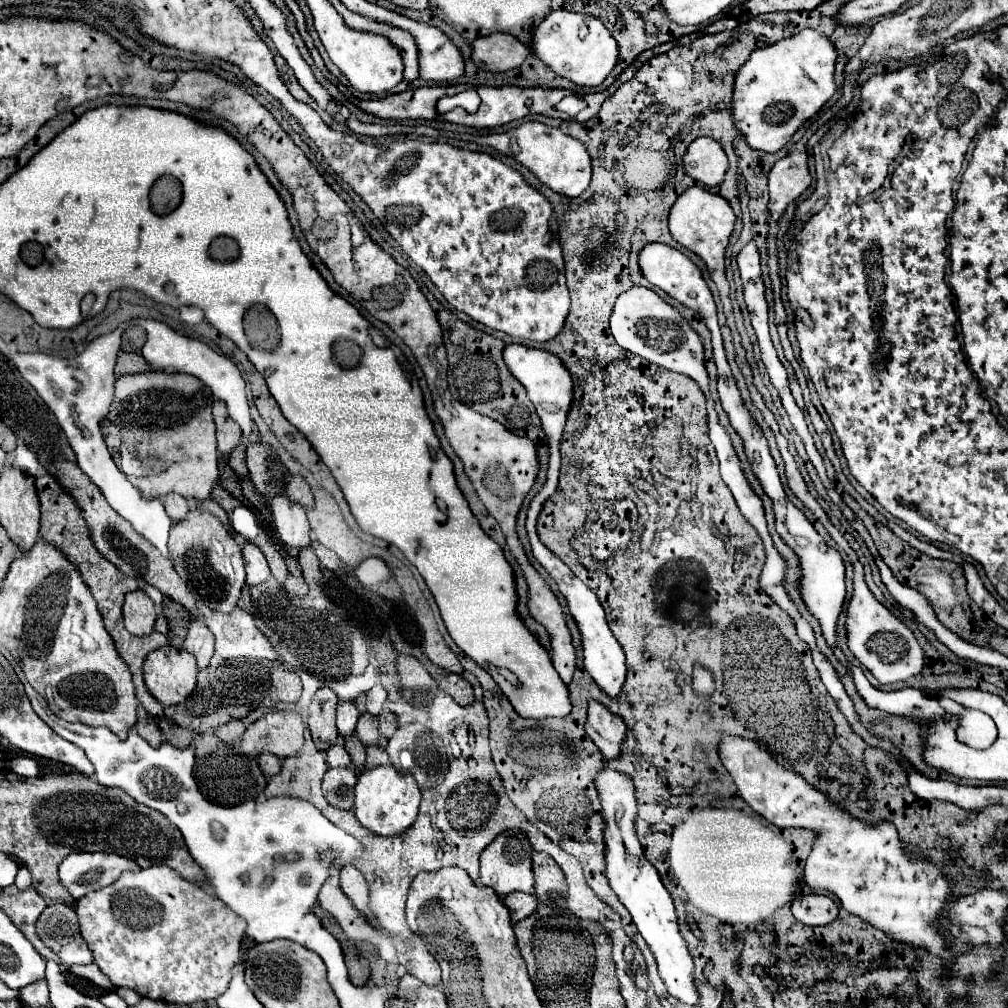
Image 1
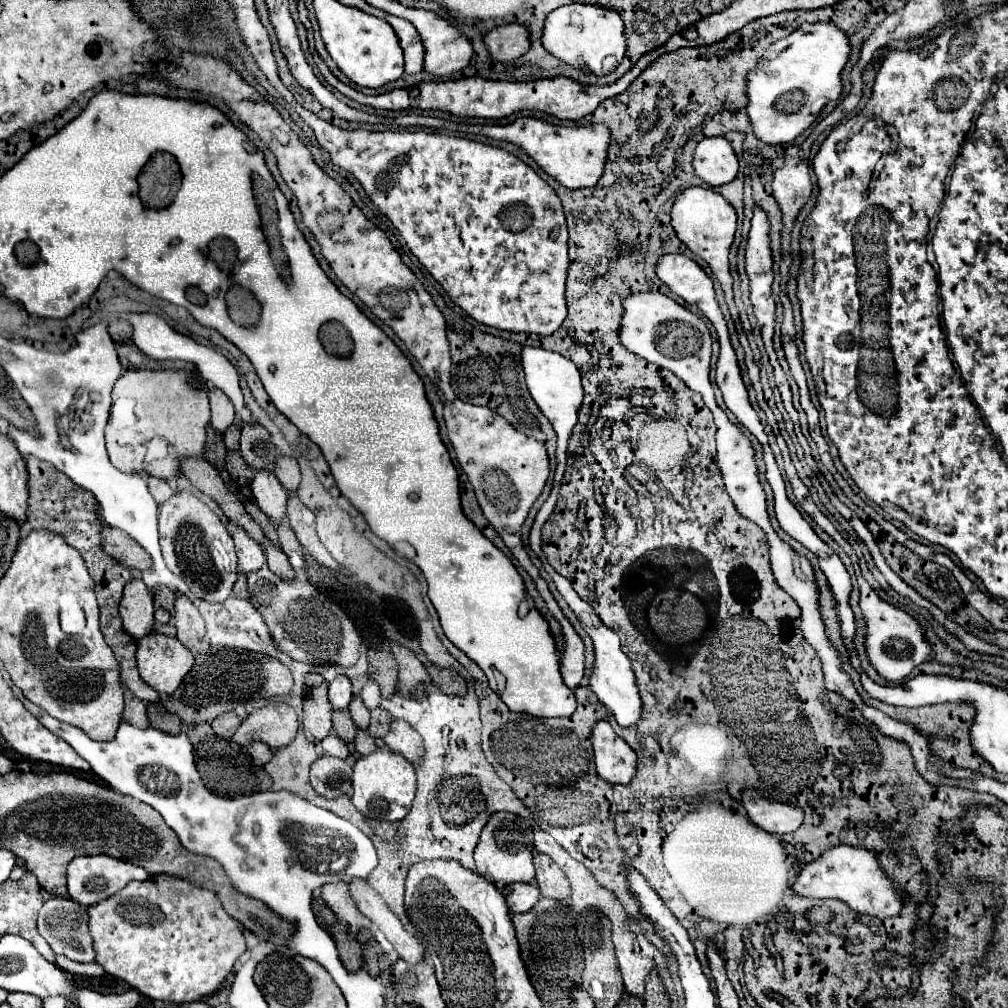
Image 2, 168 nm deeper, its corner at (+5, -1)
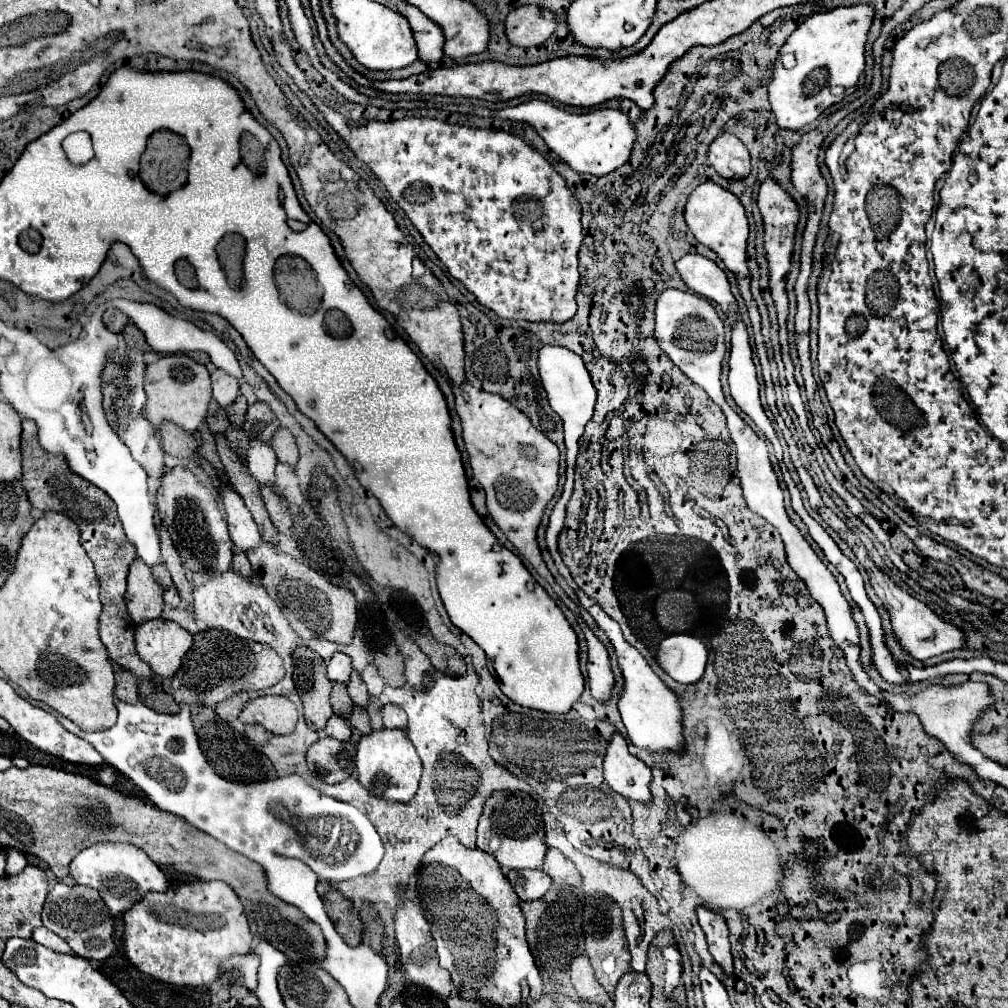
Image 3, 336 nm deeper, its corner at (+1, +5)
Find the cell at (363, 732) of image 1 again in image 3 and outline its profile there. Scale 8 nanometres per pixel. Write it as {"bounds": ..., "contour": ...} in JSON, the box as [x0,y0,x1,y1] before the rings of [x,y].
{"bounds":[347,672,369,708],"contour":[[[353,672],[353,674],[351,674],[351,680],[349,680],[349,684],[347,684],[347,690],[349,690],[349,696],[351,696],[351,700],[353,700],[355,706],[359,706],[359,708],[367,708],[369,692],[367,692],[365,682],[361,680],[359,672]]]}

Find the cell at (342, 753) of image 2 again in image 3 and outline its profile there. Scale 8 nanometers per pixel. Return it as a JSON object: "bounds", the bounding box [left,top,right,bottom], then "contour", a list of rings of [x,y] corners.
{"bounds":[325,716,351,742],"contour":[[[333,716],[333,718],[327,722],[327,726],[325,726],[325,734],[327,734],[329,738],[347,742],[347,740],[351,738],[351,728],[349,728],[349,724],[347,724],[345,718]]]}

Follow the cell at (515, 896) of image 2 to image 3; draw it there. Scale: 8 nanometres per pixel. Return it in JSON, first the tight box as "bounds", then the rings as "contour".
{"bounds":[507,870,551,900],"contour":[[[511,870],[507,878],[521,900],[539,900],[551,888],[551,878],[543,870]]]}

